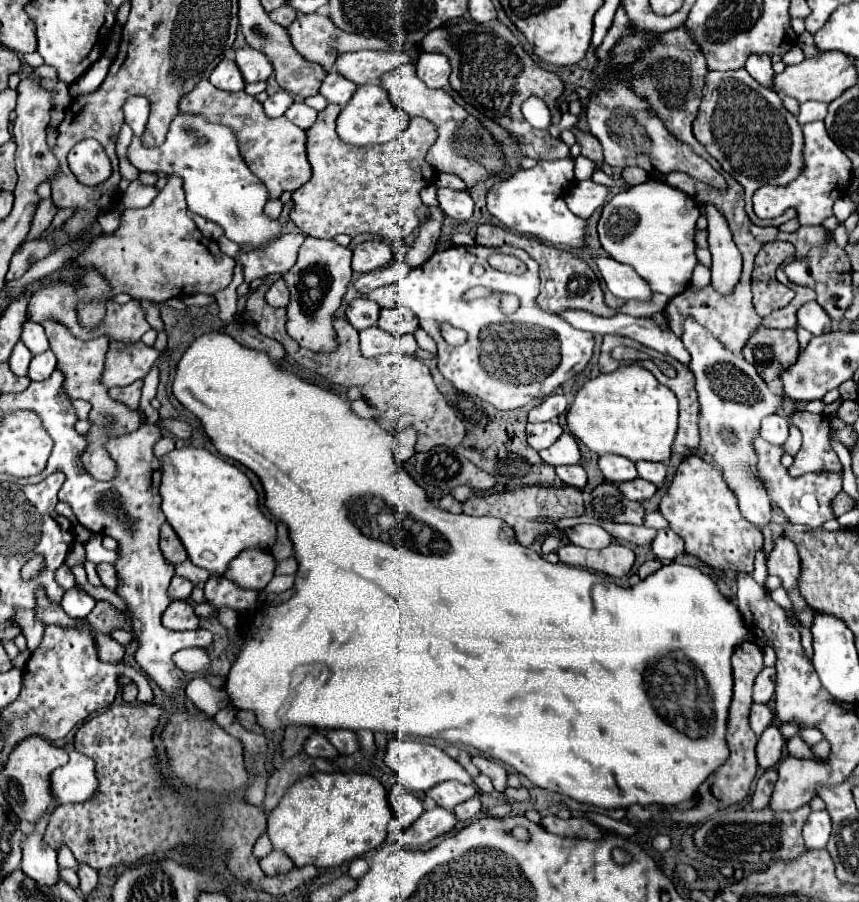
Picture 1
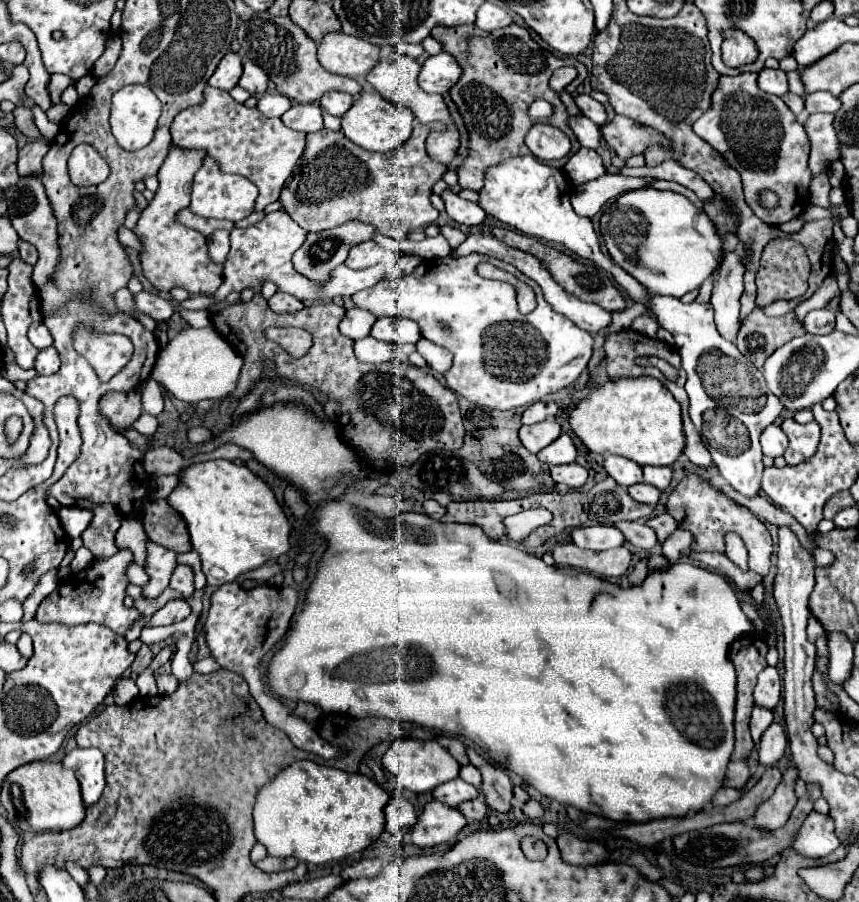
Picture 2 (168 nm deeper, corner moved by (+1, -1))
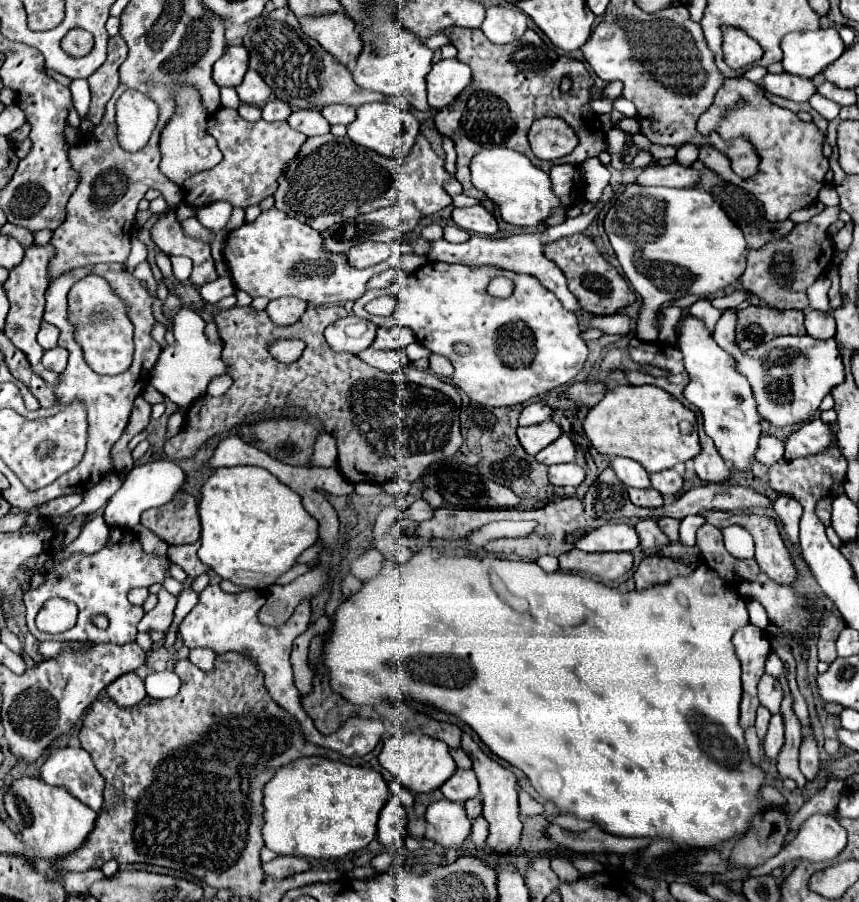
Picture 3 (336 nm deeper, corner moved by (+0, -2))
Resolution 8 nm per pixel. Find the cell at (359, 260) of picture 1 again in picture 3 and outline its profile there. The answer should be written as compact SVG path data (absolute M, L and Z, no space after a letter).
M360 242L350 248L348 262L354 268L368 268L374 266L390 256L390 246L384 242Z

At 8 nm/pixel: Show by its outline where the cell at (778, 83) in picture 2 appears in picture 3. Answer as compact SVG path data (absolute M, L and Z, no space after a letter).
M786 72L784 74L766 74L762 84L772 94L794 100L794 102L806 102L806 100L810 100L810 96L816 94L816 86L812 80L790 76Z

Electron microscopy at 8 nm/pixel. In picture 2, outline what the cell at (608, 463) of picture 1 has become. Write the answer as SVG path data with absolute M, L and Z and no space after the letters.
M607 455L607 457L605 457L605 471L607 471L609 477L613 477L617 483L621 483L621 485L625 485L625 487L643 481L641 465L633 463L631 459L625 459L625 457Z

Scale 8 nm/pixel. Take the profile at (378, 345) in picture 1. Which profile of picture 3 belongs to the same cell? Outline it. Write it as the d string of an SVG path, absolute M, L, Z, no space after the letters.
M366 348L358 356L366 364L370 364L382 372L400 372L404 366L410 364L404 350L372 350L372 348Z

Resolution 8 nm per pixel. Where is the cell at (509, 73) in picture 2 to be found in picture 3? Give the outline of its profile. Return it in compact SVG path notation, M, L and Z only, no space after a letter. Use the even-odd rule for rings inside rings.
M448 28L444 30L444 34L458 48L456 58L474 70L470 86L454 100L454 104L450 104L448 108L440 110L434 116L436 130L448 134L456 144L456 152L458 152L456 178L460 180L466 196L478 200L486 198L482 192L478 192L472 186L470 170L468 170L470 158L482 148L498 144L498 146L518 150L526 154L530 160L534 160L526 136L530 124L542 116L560 116L578 132L580 144L570 154L568 162L572 160L572 164L578 166L586 158L598 156L608 150L606 132L602 130L598 116L590 108L590 90L594 86L594 80L580 60L556 54L550 46L544 44L544 40L534 30L528 30L520 42L512 42L508 46L492 44L482 30ZM536 72L538 72L538 96L534 96L532 92L532 80L536 78ZM564 76L572 80L572 88L568 92L560 90L560 80Z

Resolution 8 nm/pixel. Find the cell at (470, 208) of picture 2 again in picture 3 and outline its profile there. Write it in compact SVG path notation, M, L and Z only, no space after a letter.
M482 206L456 208L452 218L460 228L464 228L468 232L476 232L476 234L484 234L484 236L494 236L498 232L498 222L496 222L494 214L490 214Z

